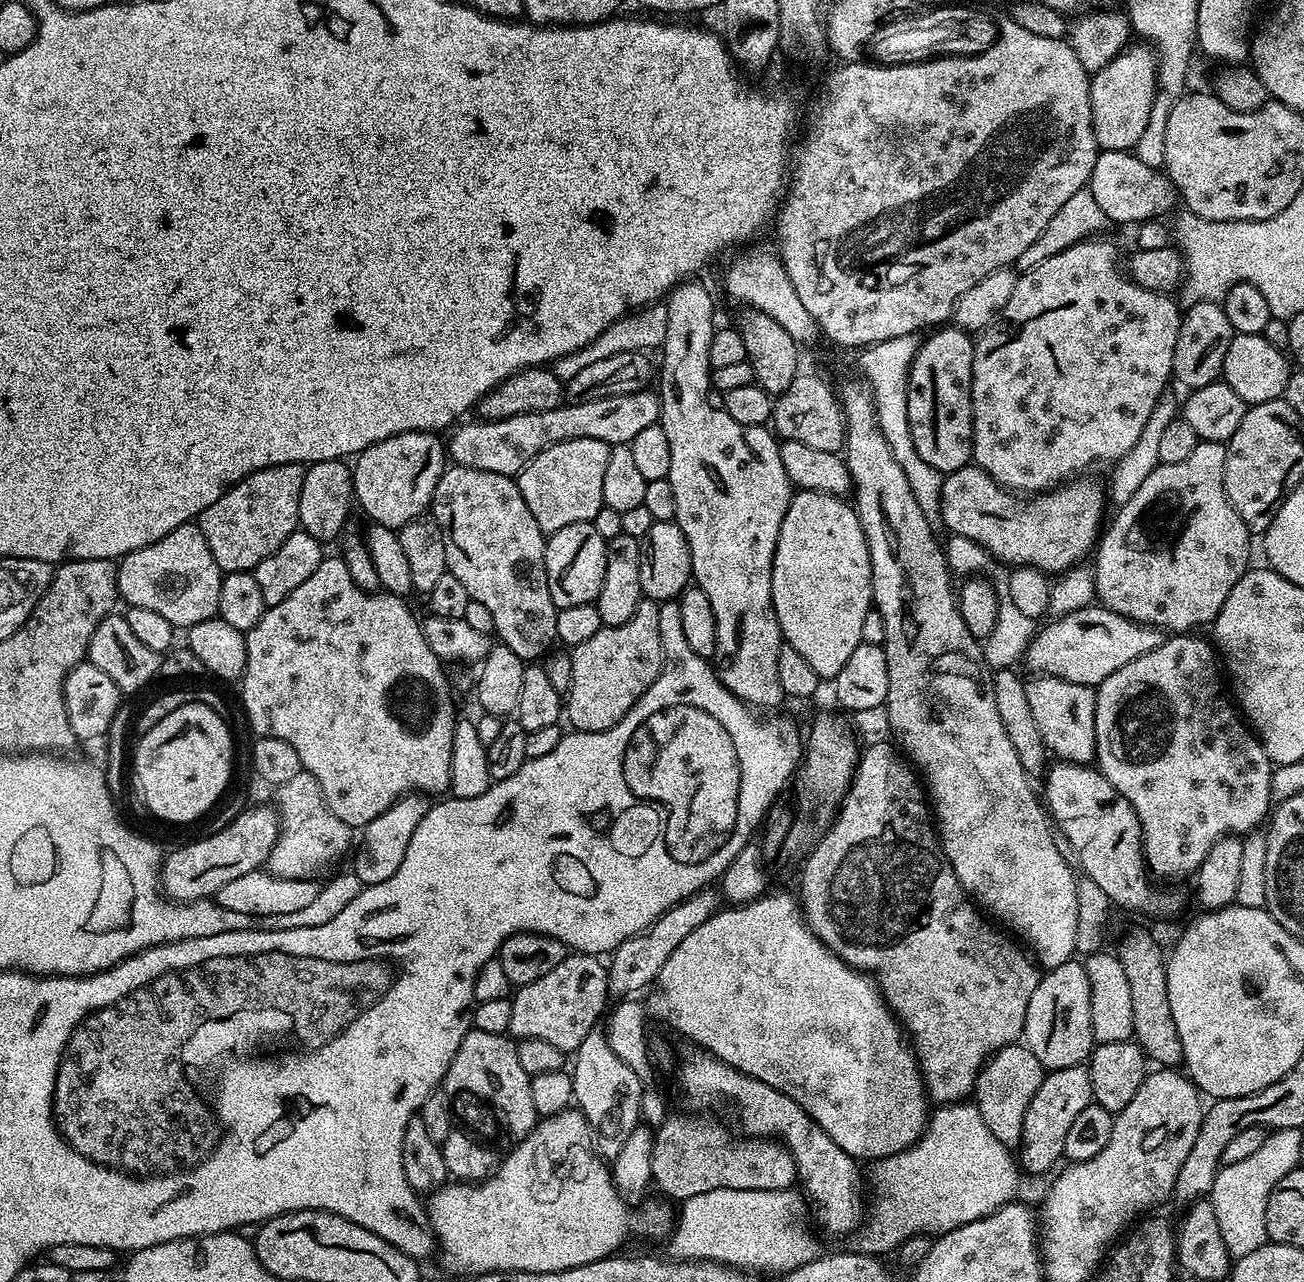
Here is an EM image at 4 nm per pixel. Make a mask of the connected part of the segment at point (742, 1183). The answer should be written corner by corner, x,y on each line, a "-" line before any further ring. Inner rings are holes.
669,1115
662,1122
660,1127
655,1129
655,1140
653,1142
653,1158
651,1159
652,1181
651,1183
657,1188
660,1187
669,1201
683,1202
686,1198
694,1198
694,1194
706,1194
706,1190
718,1190
719,1188
729,1188
730,1190
782,1190
783,1188
792,1188
797,1183
796,1163
792,1161
791,1154
784,1147
783,1143
777,1142
772,1138
739,1138
735,1140
722,1125
716,1120
707,1120
704,1116
674,1116

